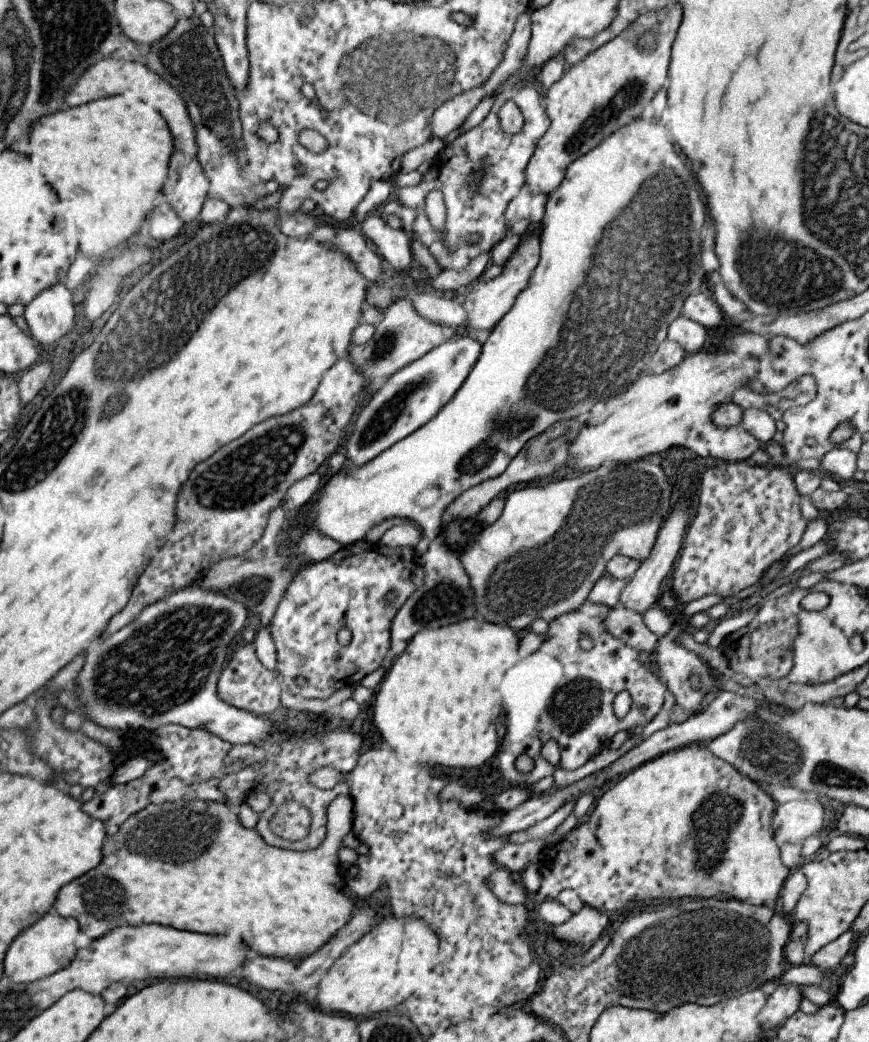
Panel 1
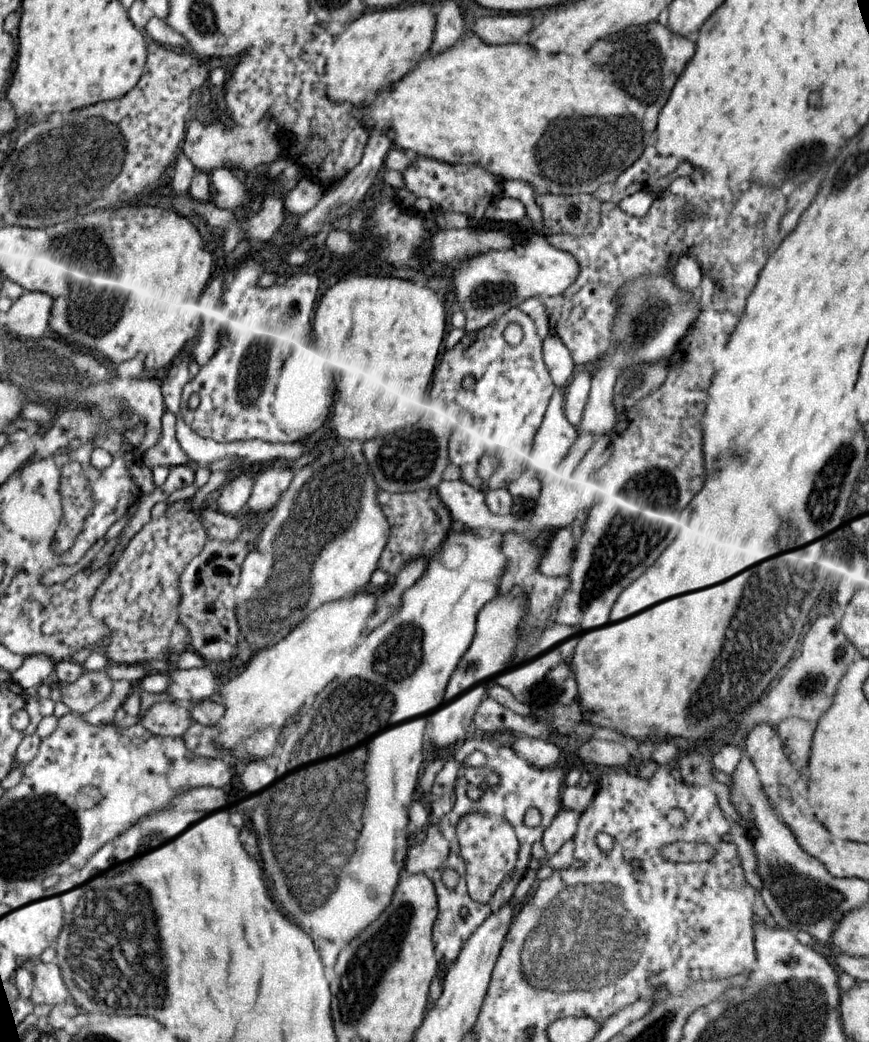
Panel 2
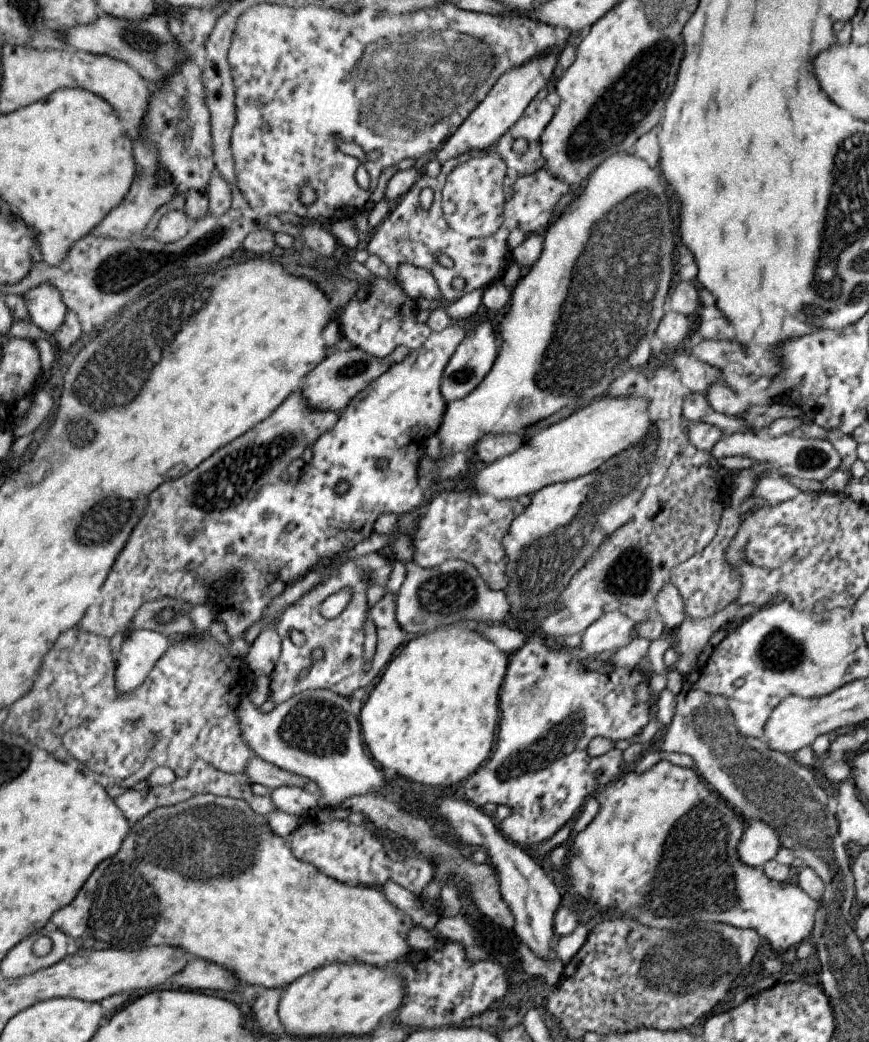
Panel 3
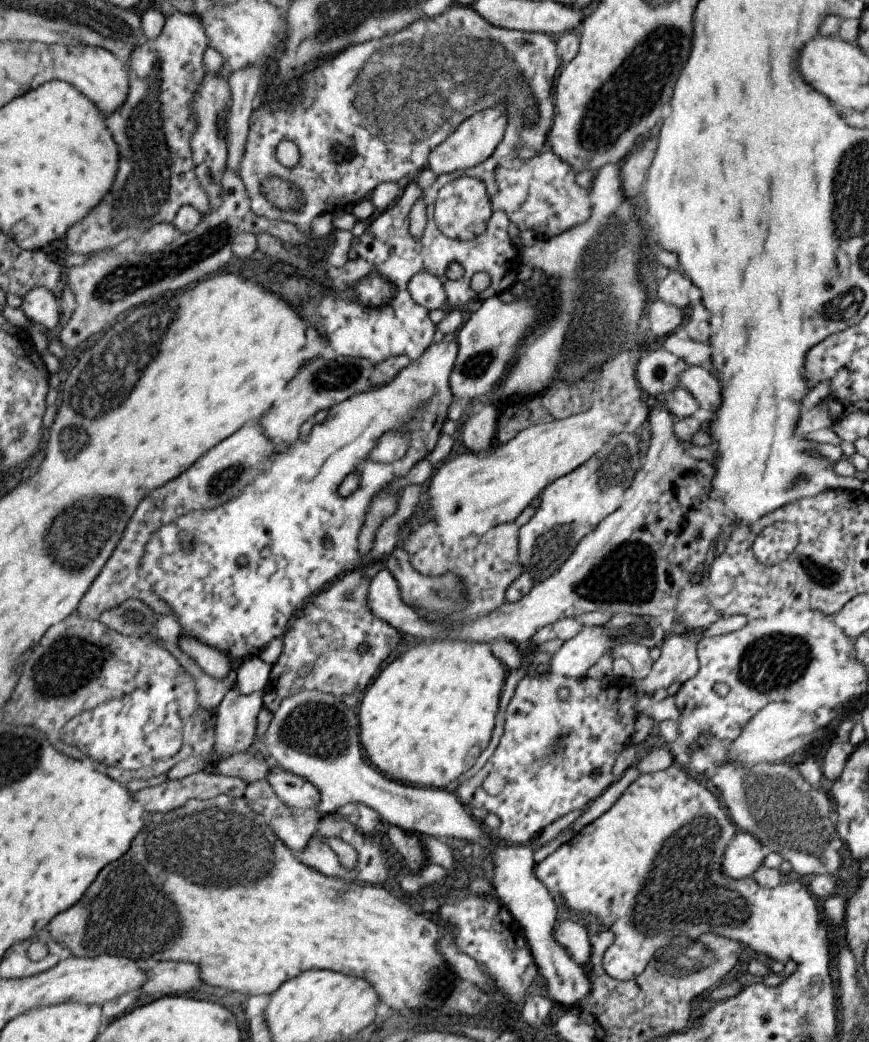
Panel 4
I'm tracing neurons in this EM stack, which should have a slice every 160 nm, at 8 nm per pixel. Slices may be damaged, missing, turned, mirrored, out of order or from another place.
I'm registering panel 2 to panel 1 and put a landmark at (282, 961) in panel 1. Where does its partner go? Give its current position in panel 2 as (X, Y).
(459, 55)

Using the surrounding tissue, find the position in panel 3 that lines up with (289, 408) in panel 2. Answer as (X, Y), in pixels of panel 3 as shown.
(549, 677)

